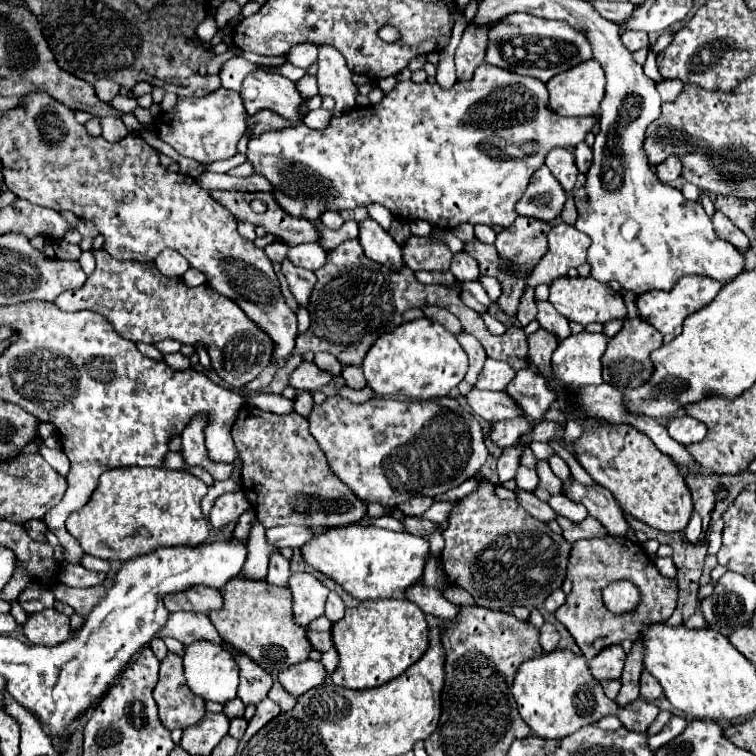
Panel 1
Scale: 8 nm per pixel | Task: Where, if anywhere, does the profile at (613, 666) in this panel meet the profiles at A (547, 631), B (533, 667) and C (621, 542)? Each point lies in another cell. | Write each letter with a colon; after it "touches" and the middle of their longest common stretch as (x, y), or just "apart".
A: apart
B: touches (592, 673)
C: touches (603, 649)

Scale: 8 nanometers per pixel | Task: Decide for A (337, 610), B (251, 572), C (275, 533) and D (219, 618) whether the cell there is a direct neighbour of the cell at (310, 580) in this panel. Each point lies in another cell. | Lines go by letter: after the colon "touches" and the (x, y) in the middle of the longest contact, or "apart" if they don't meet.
A: touches (325, 602)
B: apart
C: apart
D: touches (293, 610)

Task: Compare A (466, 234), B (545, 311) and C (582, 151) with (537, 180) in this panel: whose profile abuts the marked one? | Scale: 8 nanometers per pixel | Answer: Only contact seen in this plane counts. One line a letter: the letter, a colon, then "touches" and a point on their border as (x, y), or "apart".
A: apart
B: apart
C: apart

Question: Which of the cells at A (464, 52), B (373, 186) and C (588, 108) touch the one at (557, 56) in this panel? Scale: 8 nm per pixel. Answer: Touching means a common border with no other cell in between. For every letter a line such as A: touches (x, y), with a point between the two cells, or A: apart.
A: touches (487, 43)
B: touches (515, 73)
C: touches (568, 69)

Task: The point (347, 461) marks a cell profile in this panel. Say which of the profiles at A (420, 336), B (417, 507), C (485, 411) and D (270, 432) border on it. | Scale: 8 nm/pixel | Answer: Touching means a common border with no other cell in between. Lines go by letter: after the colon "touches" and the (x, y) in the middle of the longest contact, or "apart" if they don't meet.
A: touches (409, 398)
B: touches (415, 497)
C: touches (471, 410)
D: touches (329, 464)

